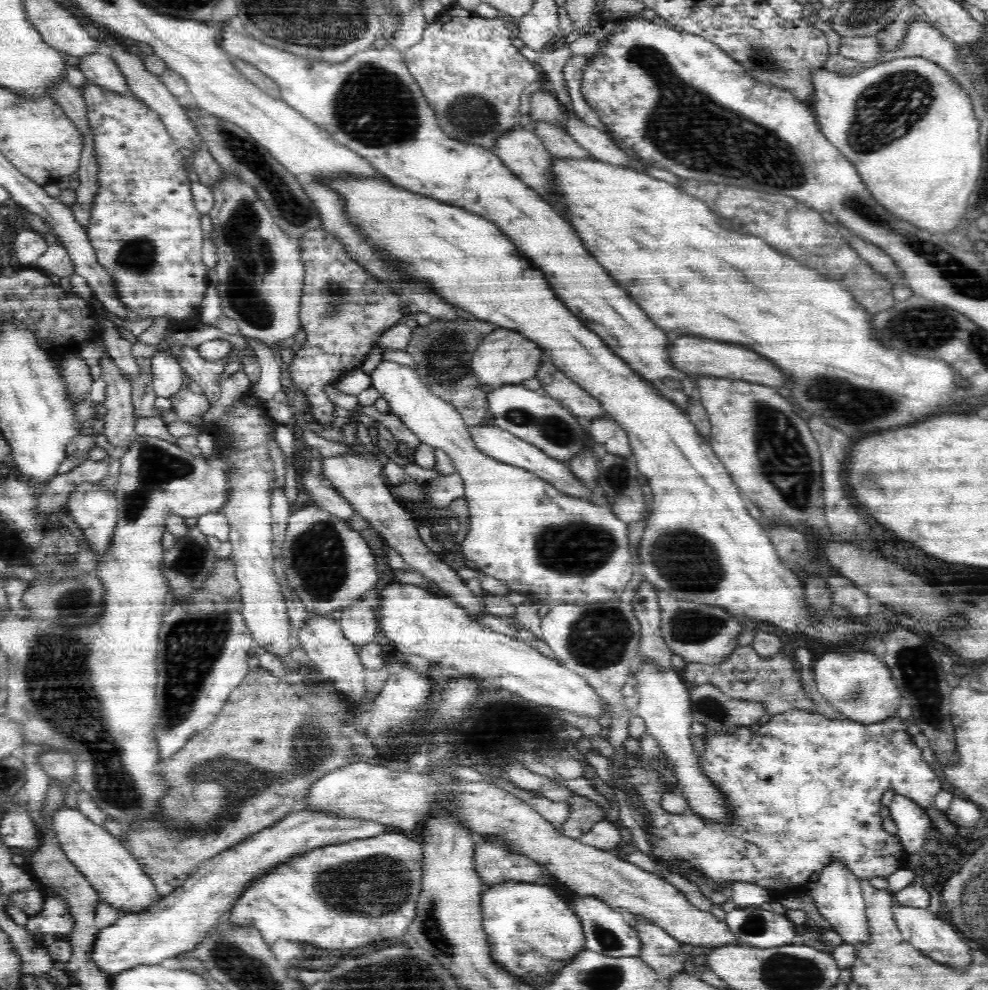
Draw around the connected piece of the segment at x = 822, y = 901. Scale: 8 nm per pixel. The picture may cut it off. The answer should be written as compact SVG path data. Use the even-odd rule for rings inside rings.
M830 866L824 874L819 874L815 883L810 883L803 889L816 904L818 914L831 924L831 928L841 935L844 943L866 946L872 942L872 931L869 930L869 919L866 916L865 900L860 886L860 880L854 873L842 870L842 866Z

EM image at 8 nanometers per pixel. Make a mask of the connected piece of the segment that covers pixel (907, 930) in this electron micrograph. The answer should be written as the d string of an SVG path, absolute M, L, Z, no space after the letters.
M891 898L891 910L893 919L897 922L898 928L906 939L906 942L915 946L922 951L927 957L943 965L952 966L954 970L967 972L972 968L972 954L970 954L970 946L966 944L966 940L962 940L960 932L956 930L954 925L950 925L944 920L940 920L941 915L931 913L928 909L915 909L912 906L897 906Z

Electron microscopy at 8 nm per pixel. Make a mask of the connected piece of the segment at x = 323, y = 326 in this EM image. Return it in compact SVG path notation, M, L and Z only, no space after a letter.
M315 228L296 240L305 269L299 312L304 344L296 348L296 359L289 365L290 381L308 400L313 417L322 426L331 426L334 404L324 396L324 384L338 382L364 362L384 331L402 320L404 303L364 263L353 260L333 232Z

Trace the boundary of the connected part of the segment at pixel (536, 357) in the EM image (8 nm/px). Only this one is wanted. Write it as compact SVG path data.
M495 327L478 346L473 358L472 369L484 386L496 388L504 383L521 384L524 380L536 377L535 374L544 360L546 360L545 350L530 339L526 339L520 331L510 327Z

